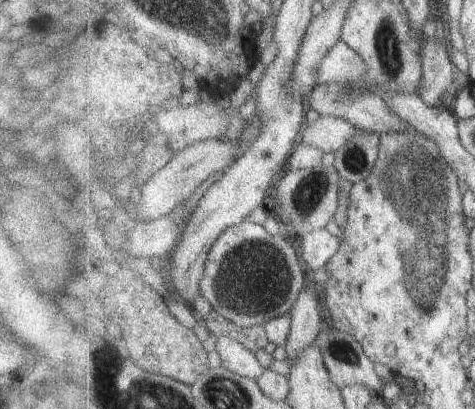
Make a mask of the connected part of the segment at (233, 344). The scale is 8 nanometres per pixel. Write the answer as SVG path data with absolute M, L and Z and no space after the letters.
M215 336L216 350L221 356L222 365L244 377L258 380L268 370L260 364L258 356L246 348L239 340L229 336Z

